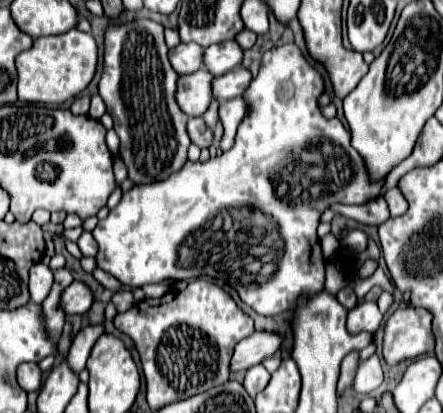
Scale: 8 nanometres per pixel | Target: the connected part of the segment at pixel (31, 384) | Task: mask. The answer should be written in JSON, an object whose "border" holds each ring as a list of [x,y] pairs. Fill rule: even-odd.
{"border":[[[23,363],[17,369],[17,381],[19,385],[29,393],[29,391],[39,391],[41,389],[41,369],[37,363]]]}

